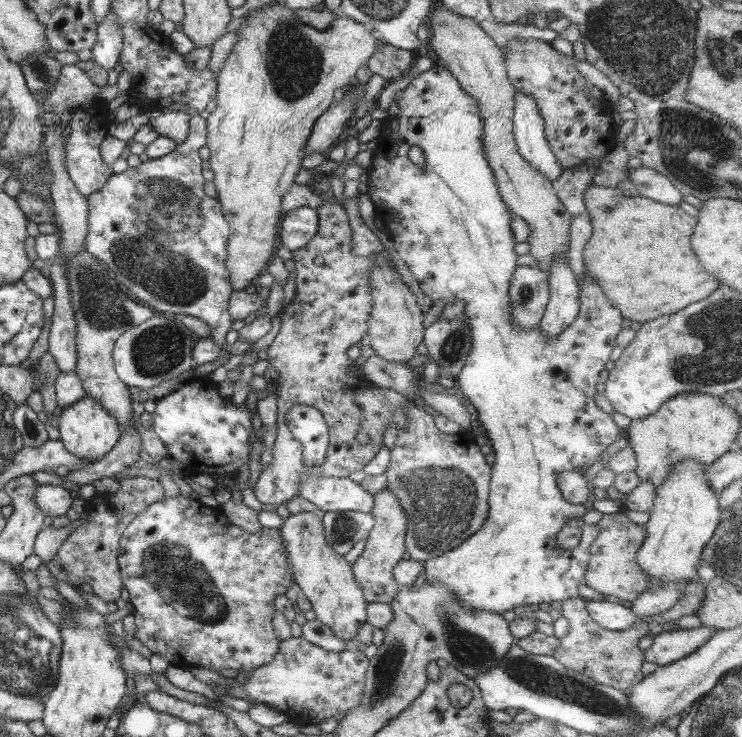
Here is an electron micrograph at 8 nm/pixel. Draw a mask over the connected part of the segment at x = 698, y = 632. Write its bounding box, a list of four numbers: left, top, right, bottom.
[644,627,712,667]

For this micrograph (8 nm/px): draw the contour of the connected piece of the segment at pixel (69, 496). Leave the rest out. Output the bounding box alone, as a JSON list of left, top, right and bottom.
[33,484,74,518]

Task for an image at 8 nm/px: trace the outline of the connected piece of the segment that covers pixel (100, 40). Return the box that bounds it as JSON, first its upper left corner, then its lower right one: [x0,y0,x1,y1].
[91,11,123,71]

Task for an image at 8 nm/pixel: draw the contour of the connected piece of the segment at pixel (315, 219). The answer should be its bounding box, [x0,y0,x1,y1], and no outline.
[279,207,319,250]

